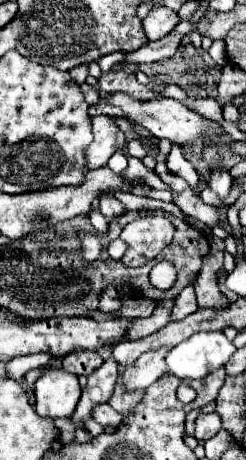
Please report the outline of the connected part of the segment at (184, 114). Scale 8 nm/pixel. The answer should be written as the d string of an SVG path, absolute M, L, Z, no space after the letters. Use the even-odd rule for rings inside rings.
M111 93L107 99L100 98L99 102L89 106L89 115L109 115L109 117L123 117L131 119L145 131L149 131L157 139L169 139L171 143L185 145L185 143L195 143L195 141L209 141L209 143L229 143L229 135L219 129L213 121L203 119L195 111L187 109L181 101L175 101L171 97L159 97L151 101L135 101L133 97L127 97L125 93Z

